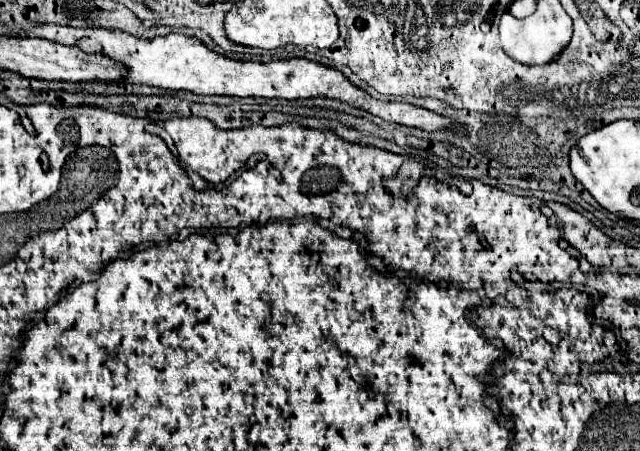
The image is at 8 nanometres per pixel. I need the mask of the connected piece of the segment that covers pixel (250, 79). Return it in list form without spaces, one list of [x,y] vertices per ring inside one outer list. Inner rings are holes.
[[[57,24],[37,26],[29,34],[21,36],[37,36],[47,38],[53,42],[61,42],[67,46],[79,46],[85,52],[103,52],[105,56],[113,58],[117,64],[125,64],[129,68],[129,74],[125,82],[133,84],[147,84],[161,90],[173,90],[173,92],[193,92],[199,96],[259,96],[259,98],[285,98],[285,100],[299,100],[299,98],[335,98],[341,102],[349,102],[355,108],[361,108],[373,116],[379,116],[387,122],[419,128],[425,132],[439,132],[439,130],[451,130],[453,134],[467,136],[469,130],[465,124],[439,116],[431,110],[407,104],[407,102],[379,102],[371,98],[361,88],[353,86],[339,70],[321,66],[317,62],[305,60],[305,58],[291,58],[291,60],[275,60],[275,62],[237,62],[231,58],[225,58],[221,54],[211,52],[207,46],[203,46],[199,40],[183,36],[183,34],[169,34],[153,40],[141,40],[131,34],[125,34],[121,30],[107,30],[107,28],[67,28]]]

